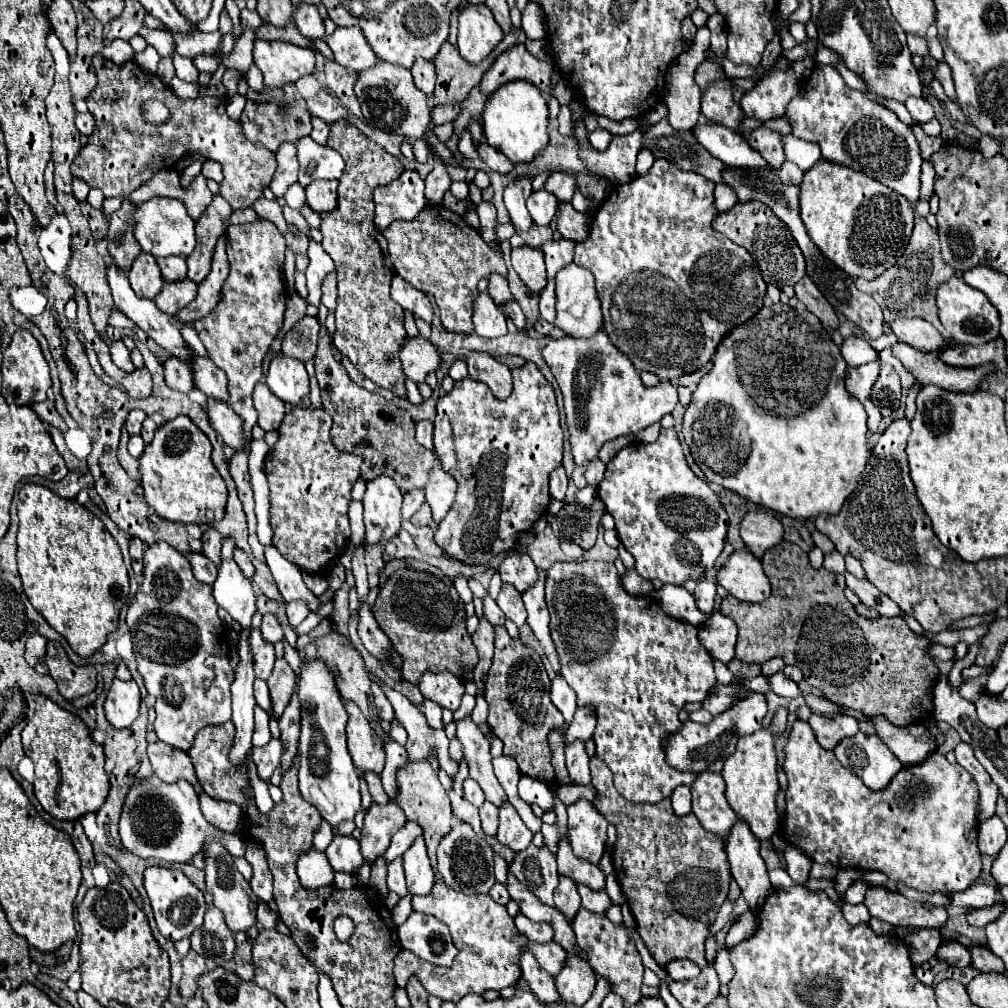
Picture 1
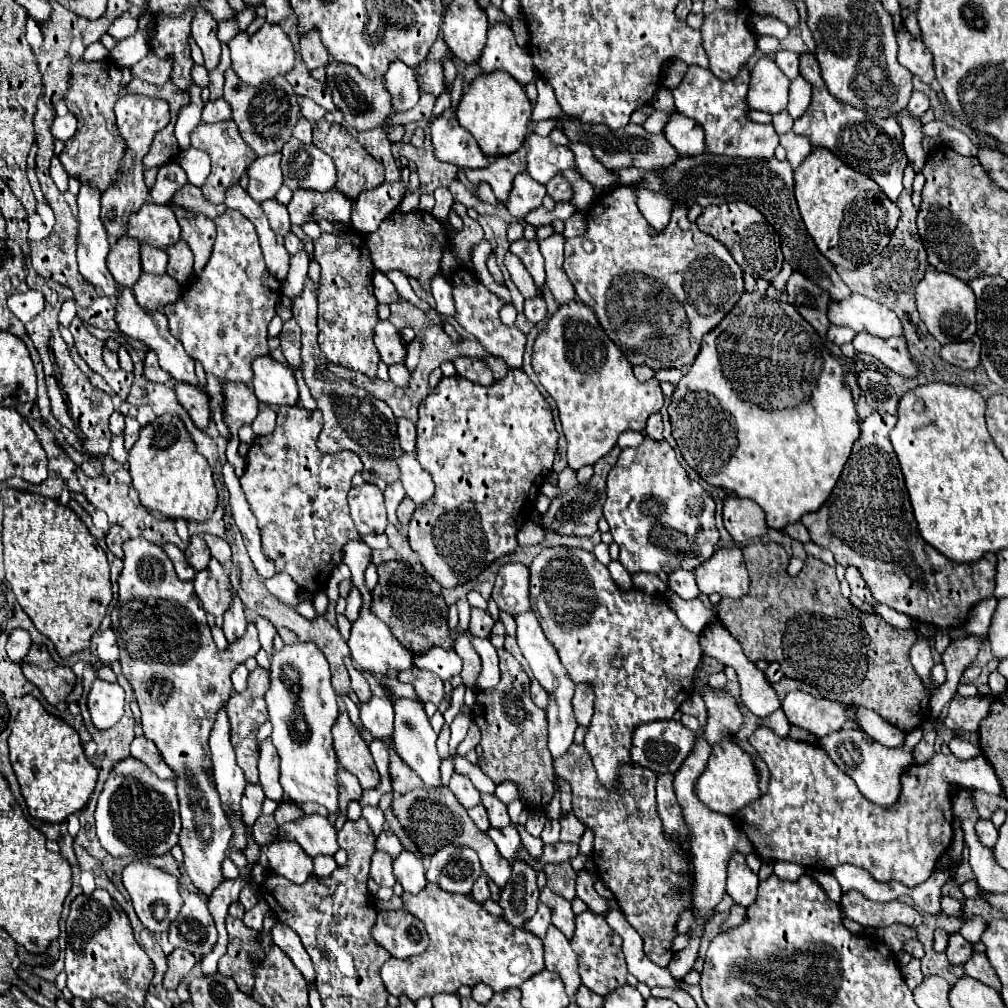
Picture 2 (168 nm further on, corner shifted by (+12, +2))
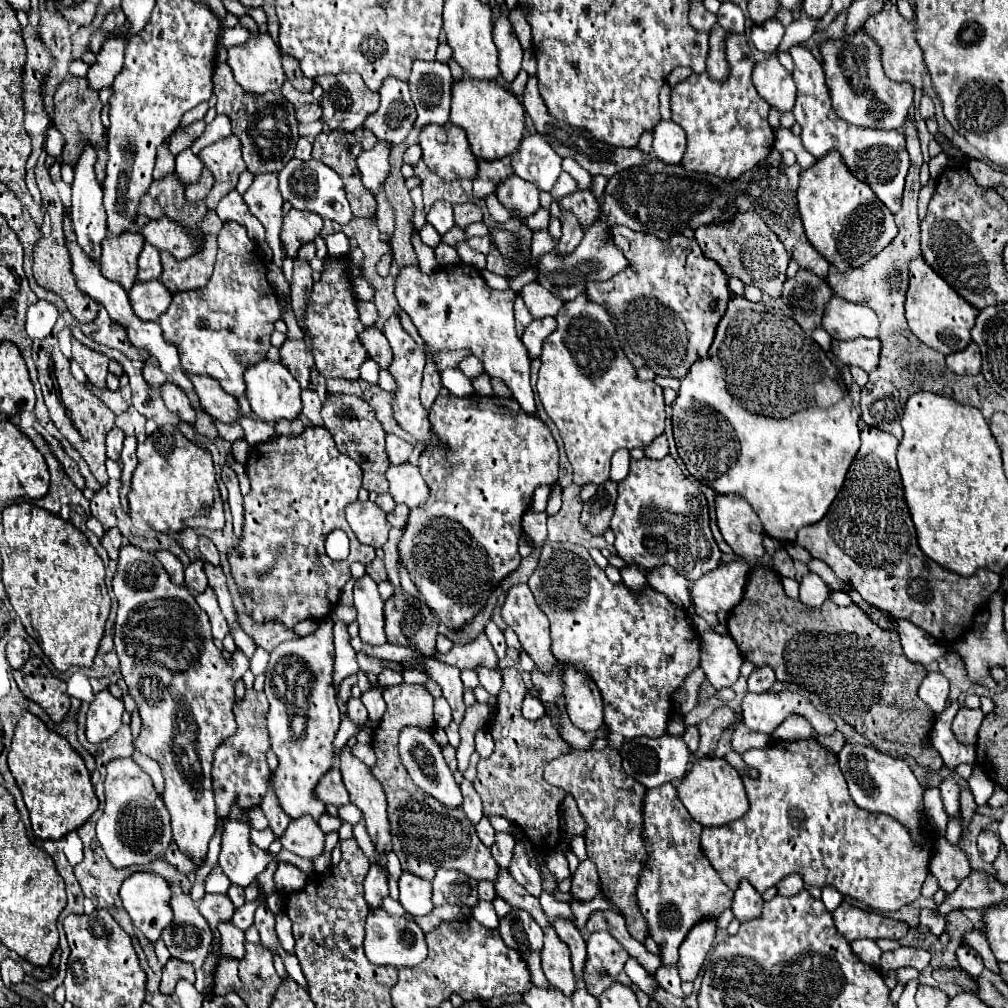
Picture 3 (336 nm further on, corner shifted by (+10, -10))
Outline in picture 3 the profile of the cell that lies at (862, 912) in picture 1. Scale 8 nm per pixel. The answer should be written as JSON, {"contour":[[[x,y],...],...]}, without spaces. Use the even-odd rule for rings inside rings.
{"contour":[[[858,940],[858,942],[852,942],[850,944],[854,954],[868,966],[872,968],[880,968],[880,956],[882,956],[882,950],[878,948],[876,942],[870,942],[870,940]]]}

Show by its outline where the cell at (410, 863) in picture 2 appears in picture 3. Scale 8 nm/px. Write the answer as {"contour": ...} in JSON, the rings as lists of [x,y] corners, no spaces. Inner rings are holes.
{"contour":[[[404,872],[402,878],[398,880],[398,886],[400,886],[400,904],[408,914],[424,916],[434,908],[432,886],[428,880],[422,880],[410,872]]]}

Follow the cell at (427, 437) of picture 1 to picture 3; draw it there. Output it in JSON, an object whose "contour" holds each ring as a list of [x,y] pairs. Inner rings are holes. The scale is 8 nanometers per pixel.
{"contour":[[[386,434],[386,454],[390,464],[402,464],[408,462],[412,454],[412,446],[394,434]]]}

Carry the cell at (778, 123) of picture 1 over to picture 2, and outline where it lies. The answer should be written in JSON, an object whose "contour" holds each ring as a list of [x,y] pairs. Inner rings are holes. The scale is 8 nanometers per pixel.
{"contour":[[[783,110],[781,113],[773,115],[772,124],[778,135],[790,131],[793,127],[793,123],[794,120],[787,110]]]}

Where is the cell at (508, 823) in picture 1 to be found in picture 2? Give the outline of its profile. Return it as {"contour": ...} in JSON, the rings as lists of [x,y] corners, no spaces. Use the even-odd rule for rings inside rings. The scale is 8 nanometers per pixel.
{"contour":[[[510,824],[506,828],[488,828],[486,834],[494,840],[498,852],[504,858],[508,858],[510,862],[514,862],[514,856],[516,856],[518,848],[520,848],[520,836],[518,836],[514,824]]]}

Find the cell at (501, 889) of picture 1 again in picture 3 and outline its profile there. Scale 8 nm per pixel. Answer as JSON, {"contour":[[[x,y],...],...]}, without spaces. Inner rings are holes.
{"contour":[[[482,880],[482,882],[478,882],[478,896],[480,896],[480,900],[492,902],[492,900],[496,898],[496,890],[494,890],[494,884],[490,884],[488,880]]]}

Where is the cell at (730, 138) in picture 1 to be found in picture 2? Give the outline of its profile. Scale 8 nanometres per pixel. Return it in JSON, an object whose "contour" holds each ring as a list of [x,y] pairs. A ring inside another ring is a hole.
{"contour":[[[682,114],[670,116],[668,124],[664,126],[664,136],[668,142],[682,154],[682,156],[698,156],[706,154],[706,140],[704,140],[704,128]]]}

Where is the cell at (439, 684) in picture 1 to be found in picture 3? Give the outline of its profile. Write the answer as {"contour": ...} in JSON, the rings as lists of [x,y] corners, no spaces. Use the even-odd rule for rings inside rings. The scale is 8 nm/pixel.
{"contour":[[[402,684],[402,686],[388,686],[382,692],[386,702],[386,712],[372,732],[372,748],[376,752],[376,764],[372,774],[382,784],[386,802],[388,802],[388,820],[392,832],[394,854],[400,858],[402,870],[412,872],[424,880],[432,880],[438,868],[448,870],[462,870],[474,880],[496,880],[498,864],[494,862],[490,848],[486,848],[460,808],[442,806],[430,794],[414,786],[412,780],[404,780],[404,768],[398,756],[398,734],[404,726],[418,726],[426,732],[434,730],[434,698],[430,692],[420,684]]]}

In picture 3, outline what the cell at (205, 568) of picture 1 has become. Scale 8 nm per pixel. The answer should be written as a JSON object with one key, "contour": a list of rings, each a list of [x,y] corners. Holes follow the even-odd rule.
{"contour":[[[158,550],[158,552],[154,552],[154,556],[162,562],[162,566],[168,572],[170,580],[176,586],[184,586],[184,566],[182,566],[182,562],[168,550]]]}

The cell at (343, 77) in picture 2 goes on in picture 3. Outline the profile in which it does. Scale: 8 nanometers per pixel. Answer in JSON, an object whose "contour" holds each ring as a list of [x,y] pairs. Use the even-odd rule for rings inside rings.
{"contour":[[[326,74],[322,78],[316,78],[316,82],[324,88],[320,108],[322,108],[322,120],[328,124],[330,130],[346,130],[346,132],[360,130],[362,118],[366,118],[366,114],[372,114],[374,110],[378,110],[380,96],[378,96],[378,92],[368,90],[368,86],[362,82],[360,74]]]}

